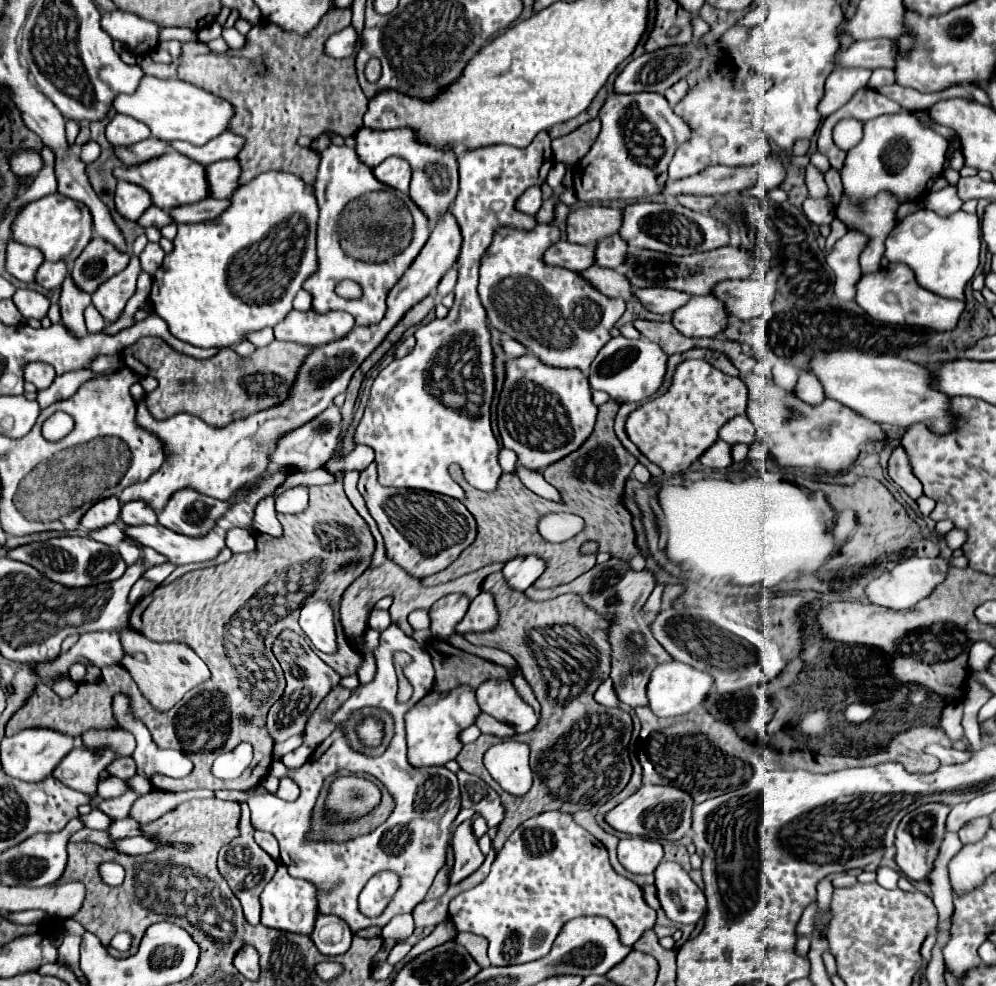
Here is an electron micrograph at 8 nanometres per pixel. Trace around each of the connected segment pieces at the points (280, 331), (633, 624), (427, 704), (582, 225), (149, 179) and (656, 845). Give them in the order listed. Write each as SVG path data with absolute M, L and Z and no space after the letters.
M292 310L284 322L274 326L274 338L276 340L284 340L284 342L298 342L304 346L320 346L320 344L328 344L334 342L342 336L346 336L352 328L354 328L354 318L348 312L326 312L326 314L318 314L314 310Z
M610 558L604 564L596 564L592 570L584 572L570 584L562 584L556 588L537 589L533 586L524 593L534 601L544 601L574 592L582 596L584 604L592 608L594 612L600 612L600 616L612 616L606 632L608 632L608 642L612 646L612 674L610 678L614 680L614 690L616 696L622 704L636 708L636 706L646 706L646 684L650 680L650 672L656 664L672 660L670 654L656 644L644 616L642 616L642 606L650 592L654 590L654 576L648 570L642 572L632 572L630 566L624 560L614 560Z
M458 686L450 692L430 692L406 714L406 734L408 734L408 762L416 768L422 766L444 766L448 760L454 760L458 756L458 752L462 750L462 744L458 742L458 734L468 728L470 724L474 724L476 714L480 712L478 704L476 704L476 696L474 690L470 686Z
M584 206L572 210L566 218L566 240L574 244L594 244L620 228L620 210L604 206Z
M174 150L166 152L164 156L156 156L156 160L148 160L148 164L138 164L136 168L132 168L132 166L114 168L114 176L118 180L128 180L128 182L144 188L146 192L150 192L152 204L156 204L164 210L208 198L208 184L206 184L204 166L200 166L198 162L194 162Z
M622 838L618 844L620 864L634 874L652 874L660 864L664 850L660 842L646 838Z

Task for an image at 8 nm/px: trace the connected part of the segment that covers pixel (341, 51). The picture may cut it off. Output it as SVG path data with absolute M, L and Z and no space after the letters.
M348 26L342 32L332 34L326 40L324 50L328 52L328 56L332 56L336 60L342 60L342 58L348 58L348 56L354 54L354 44L356 44L356 32L354 32L352 26Z

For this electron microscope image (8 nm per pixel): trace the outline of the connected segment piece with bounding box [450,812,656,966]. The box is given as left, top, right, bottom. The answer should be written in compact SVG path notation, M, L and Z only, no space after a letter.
M544 812L520 824L496 856L488 878L450 902L450 920L456 930L472 932L488 940L488 958L492 966L526 964L548 956L562 926L580 916L606 916L618 928L624 946L632 946L656 920L656 912L644 902L642 890L632 880L614 872L604 844L578 826L570 814L562 812Z

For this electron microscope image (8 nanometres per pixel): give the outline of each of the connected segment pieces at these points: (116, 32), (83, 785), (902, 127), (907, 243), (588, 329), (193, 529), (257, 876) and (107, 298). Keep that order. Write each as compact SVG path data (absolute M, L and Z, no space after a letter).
M118 10L118 12L104 14L102 26L112 40L126 44L128 50L134 54L152 52L158 46L160 26L148 20L142 20L140 16L134 16L130 12Z
M80 744L70 754L64 756L64 760L54 770L54 776L62 780L66 786L96 798L94 792L98 784L98 774L116 758L120 756L112 748L104 746L94 750L94 748L88 748L86 744Z
M908 110L868 120L862 140L848 152L844 168L840 170L844 194L852 204L868 200L884 190L892 192L900 204L914 202L922 198L942 174L946 148L948 140L924 128Z
M918 210L906 216L886 238L884 256L894 264L908 264L920 286L932 290L944 298L966 302L966 284L978 268L980 254L980 220L976 214L962 210L948 218L940 218L930 210Z
M538 224L534 230L496 228L492 244L480 260L478 294L490 326L518 340L526 348L526 354L532 354L544 364L554 368L580 368L584 374L588 374L588 368L596 358L598 350L612 338L610 328L624 314L626 302L620 298L608 298L600 294L572 270L544 264L542 260L544 250L550 248L554 242L558 242L558 238L560 230L554 228L552 224Z
M184 488L180 492L174 492L172 500L158 514L158 522L186 536L204 536L216 524L216 520L224 516L224 512L234 502L234 497L246 494L246 490L237 490L228 500L216 500Z
M241 803L240 805L240 836L220 850L220 856L218 856L218 870L220 870L220 874L226 878L226 882L230 884L232 892L234 892L234 894L238 896L238 900L242 902L246 920L248 920L250 924L258 924L261 917L260 892L262 892L264 886L272 880L272 876L274 876L278 864L256 844L253 838L255 829L251 824L248 804Z
M132 256L130 264L120 274L112 276L104 284L100 284L100 288L96 288L96 292L92 292L92 304L98 308L98 312L106 320L110 320L110 322L118 320L128 298L136 290L138 274L140 274L140 262L136 256Z

